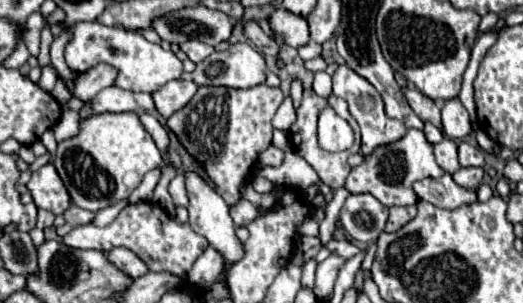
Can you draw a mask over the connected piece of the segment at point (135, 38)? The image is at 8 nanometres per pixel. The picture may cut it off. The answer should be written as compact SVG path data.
M60 22L62 30L72 30L72 38L66 44L66 64L74 72L86 72L96 64L110 64L118 70L114 86L132 92L156 92L166 82L180 78L182 62L172 50L164 50L160 44L152 44L136 32L124 30L120 26L102 26L100 22L76 22L68 26Z

